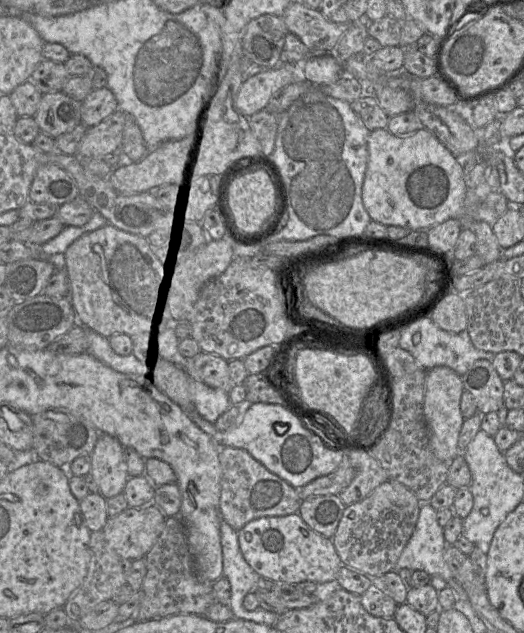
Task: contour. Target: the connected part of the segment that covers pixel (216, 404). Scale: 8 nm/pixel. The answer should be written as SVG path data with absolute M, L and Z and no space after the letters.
M192 378L190 395L198 414L213 424L231 406L228 392L211 388Z

